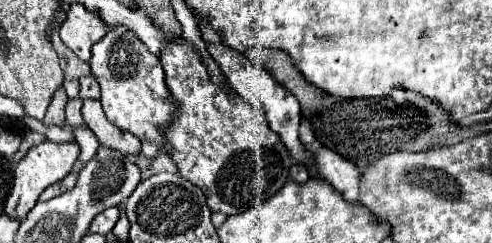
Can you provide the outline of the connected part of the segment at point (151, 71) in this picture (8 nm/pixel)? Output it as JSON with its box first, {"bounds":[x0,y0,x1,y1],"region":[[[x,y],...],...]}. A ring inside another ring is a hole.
{"bounds":[90,25,176,151],"region":[[[114,25],[100,41],[92,45],[90,67],[100,83],[100,103],[108,121],[134,133],[140,139],[156,143],[162,151],[166,151],[160,127],[170,121],[176,105],[166,91],[160,59],[150,53],[148,47],[130,29]]]}

